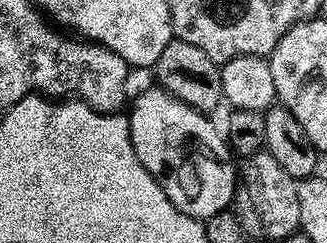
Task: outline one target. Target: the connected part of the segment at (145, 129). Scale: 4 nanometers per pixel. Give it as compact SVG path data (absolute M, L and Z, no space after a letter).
M162 87L154 88L130 102L131 142L137 159L185 215L206 219L224 212L237 186L237 165L235 169L232 150L220 126L218 129L206 112L186 105Z

